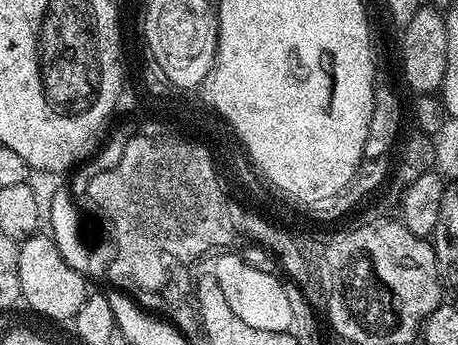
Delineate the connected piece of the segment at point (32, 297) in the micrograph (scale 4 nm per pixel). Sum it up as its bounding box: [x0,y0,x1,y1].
[19,235,89,321]

